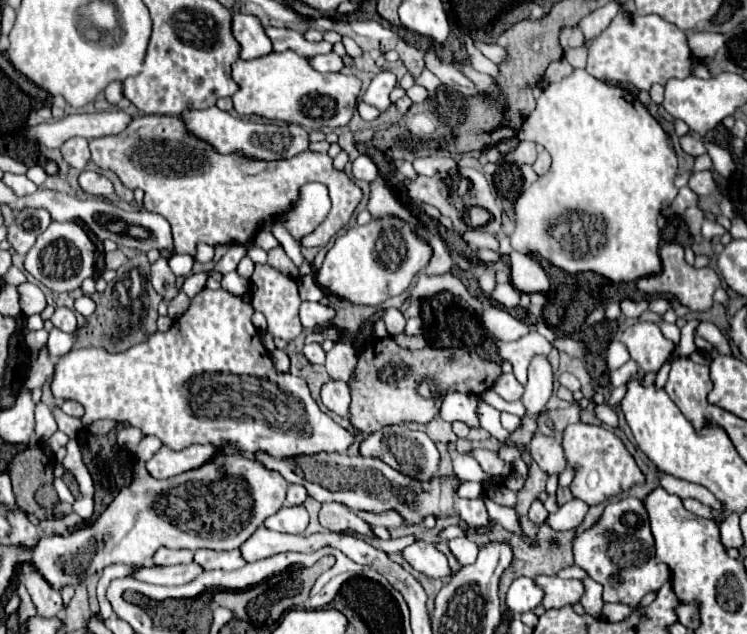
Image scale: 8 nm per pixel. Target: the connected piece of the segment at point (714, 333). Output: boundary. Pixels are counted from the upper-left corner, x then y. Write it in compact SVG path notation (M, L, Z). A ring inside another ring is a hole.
M701 322L695 332L697 332L701 338L705 338L707 342L719 346L719 352L721 352L721 354L731 354L731 348L729 348L729 342L727 342L725 334L723 334L715 324L711 324L711 322Z

